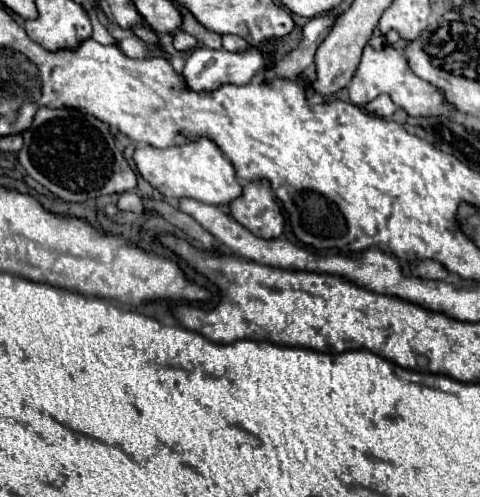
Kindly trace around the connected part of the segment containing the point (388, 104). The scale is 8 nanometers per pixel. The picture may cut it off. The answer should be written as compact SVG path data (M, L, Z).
M381 94L381 96L377 96L373 102L369 102L369 104L365 106L365 110L367 110L369 114L381 116L381 118L389 118L389 116L397 110L397 106L391 102L391 98L389 98L387 94Z

